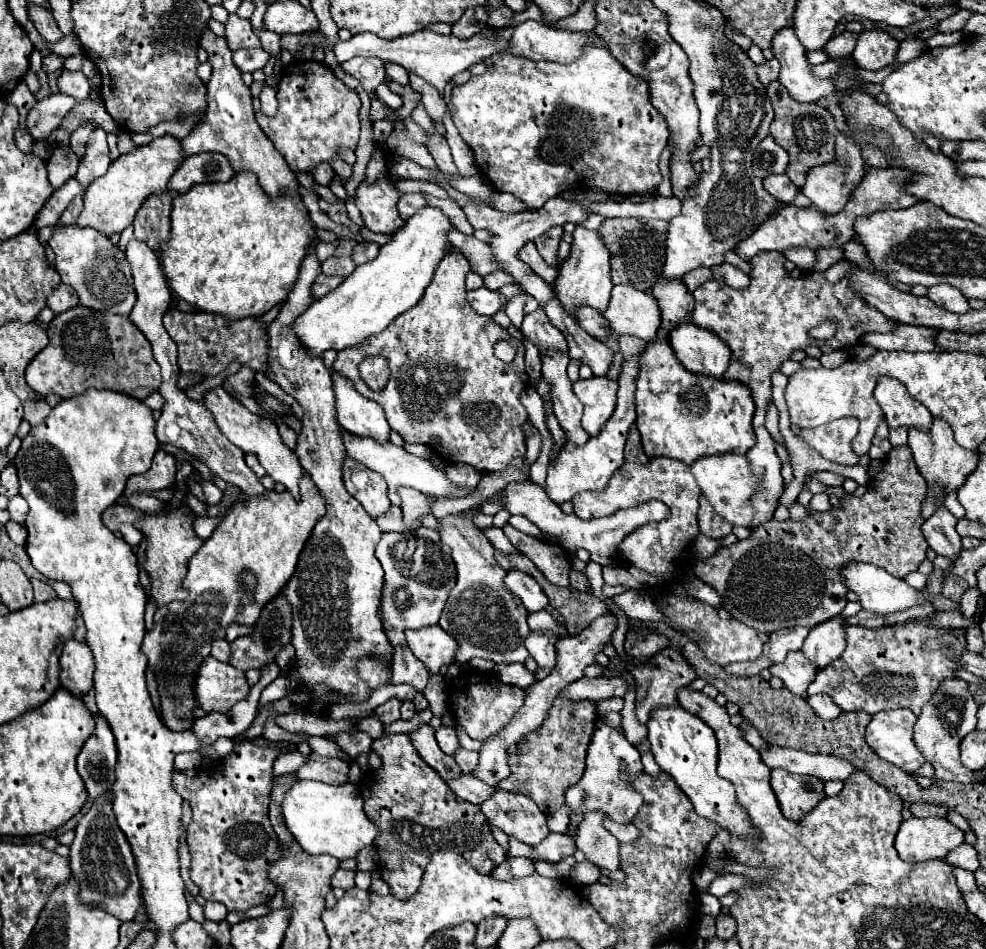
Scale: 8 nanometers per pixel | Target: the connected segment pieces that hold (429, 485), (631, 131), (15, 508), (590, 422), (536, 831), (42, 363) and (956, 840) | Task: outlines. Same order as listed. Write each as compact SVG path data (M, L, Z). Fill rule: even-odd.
M343 431L343 441L345 441L345 447L347 447L347 455L353 457L355 461L363 463L365 467L369 467L371 471L377 471L385 477L385 481L388 486L388 497L392 505L401 507L401 499L399 495L394 491L397 490L399 485L405 485L405 487L413 487L425 495L435 495L435 497L447 497L447 499L455 499L455 497L469 497L475 493L475 489L471 487L457 487L457 483L451 483L447 479L447 473L445 469L439 469L435 467L429 459L419 459L411 453L407 453L405 449L401 447L395 447L393 443L385 443L385 445L379 445L371 439L361 439L361 437L355 437L355 435L349 435L347 431ZM395 501L399 503L394 504Z
M583 47L581 57L575 63L551 63L551 61L533 61L533 59L523 59L517 55L511 55L507 51L499 53L499 55L491 55L485 59L487 71L483 75L475 75L471 77L467 83L463 85L455 85L451 91L451 103L455 107L453 113L453 123L459 129L461 139L471 147L475 163L479 173L487 175L487 179L491 181L491 185L495 187L495 191L505 191L515 195L519 201L523 201L527 205L527 209L539 209L543 207L543 203L551 197L561 195L565 189L573 187L573 185L581 185L581 189L593 185L593 187L601 187L607 191L617 191L621 195L631 195L631 193L649 193L655 191L661 183L661 173L659 173L659 157L661 151L665 149L667 141L669 141L669 129L667 129L667 121L663 119L663 115L657 113L657 109L651 105L649 101L649 89L647 83L643 79L633 77L613 55L611 51L607 51L605 47Z
M17 495L17 497L9 499L9 507L7 507L7 511L9 511L9 515L11 515L11 521L23 525L29 507L27 507L27 501L25 501L21 495Z
M591 377L587 381L579 379L573 383L573 391L583 403L581 427L589 435L599 435L599 431L615 411L617 383L607 377Z
M495 787L493 795L483 801L481 811L491 825L527 845L537 845L549 833L547 817L535 807L535 801L519 793Z
M77 305L59 313L49 323L49 345L31 359L25 377L39 393L57 393L63 399L75 397L87 389L111 389L135 399L145 399L161 385L159 365L153 359L151 345L145 335L121 315L105 315Z
M911 817L901 823L895 849L903 861L929 861L945 859L945 855L963 843L963 831L939 817Z

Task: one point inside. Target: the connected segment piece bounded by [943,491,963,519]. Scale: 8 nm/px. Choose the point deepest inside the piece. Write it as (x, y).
(951, 503)

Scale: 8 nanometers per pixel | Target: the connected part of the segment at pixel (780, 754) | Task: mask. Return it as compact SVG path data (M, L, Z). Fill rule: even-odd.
M775 745L761 751L761 757L763 757L763 763L771 769L779 767L779 769L799 773L799 775L813 775L821 781L829 781L829 779L845 781L847 777L855 773L855 767L847 759L827 757L819 753L813 755L813 753L803 753L797 749L775 747Z

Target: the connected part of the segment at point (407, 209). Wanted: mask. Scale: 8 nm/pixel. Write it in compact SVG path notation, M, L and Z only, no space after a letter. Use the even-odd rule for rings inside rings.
M407 193L407 195L401 195L401 199L397 203L397 209L403 215L403 219L409 219L417 211L417 207L423 207L423 205L425 205L423 195L419 195L419 193Z

